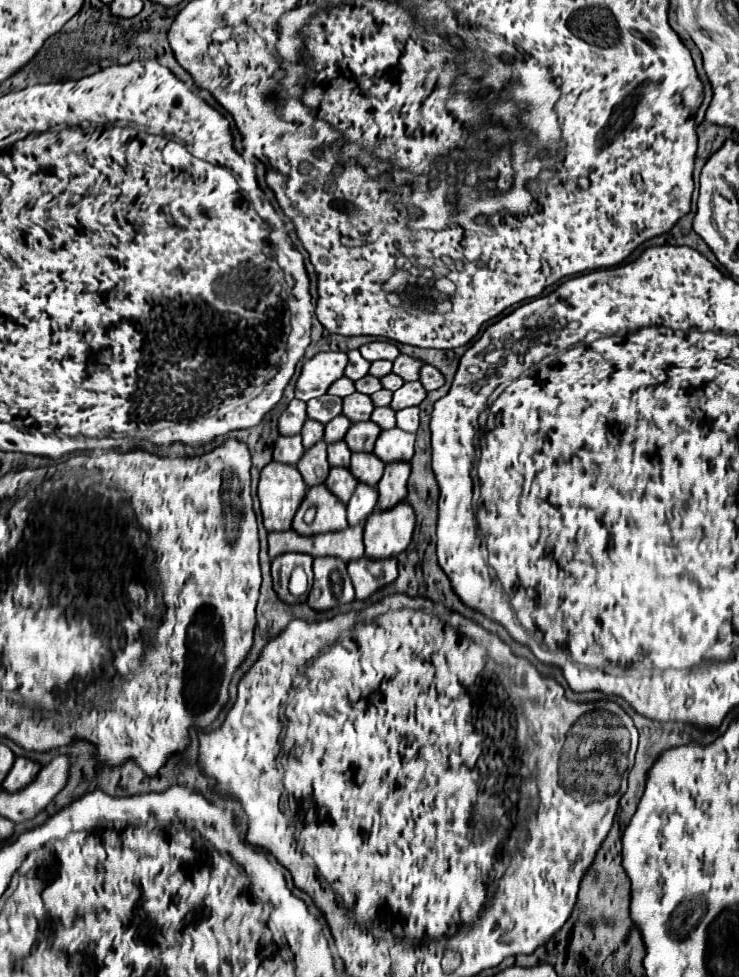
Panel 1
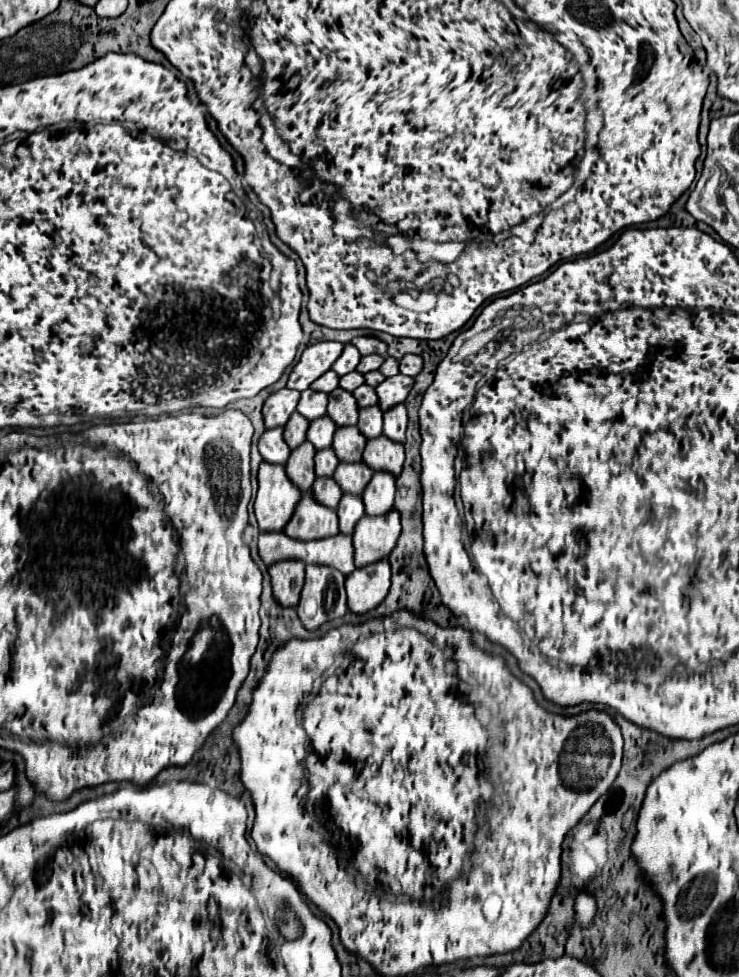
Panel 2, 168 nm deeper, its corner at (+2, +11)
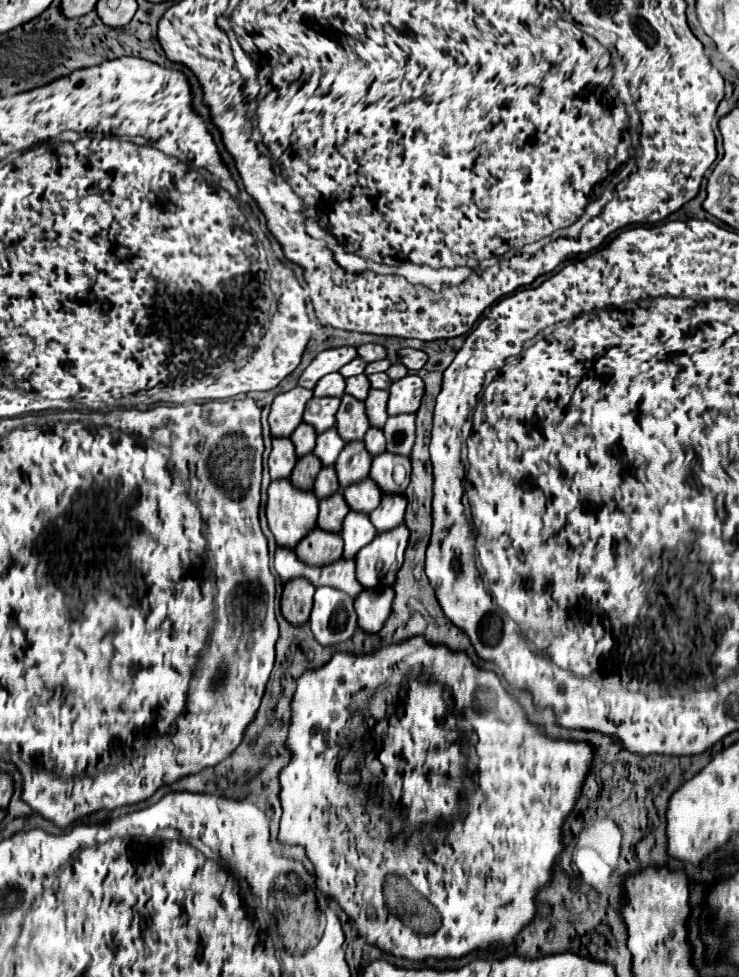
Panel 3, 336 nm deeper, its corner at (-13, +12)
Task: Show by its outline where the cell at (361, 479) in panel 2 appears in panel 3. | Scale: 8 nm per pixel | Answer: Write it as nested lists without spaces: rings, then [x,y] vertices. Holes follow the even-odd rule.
[[[362,480],[360,484],[352,484],[344,490],[344,498],[348,500],[350,510],[354,512],[364,512],[370,514],[382,500],[382,492],[380,488],[370,480]]]

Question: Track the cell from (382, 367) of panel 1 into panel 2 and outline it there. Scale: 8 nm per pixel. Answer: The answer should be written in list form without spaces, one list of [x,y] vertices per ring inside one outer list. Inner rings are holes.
[[[367,355],[367,357],[361,357],[361,363],[357,365],[357,371],[359,373],[369,373],[373,369],[379,369],[381,363],[383,363],[381,355]]]

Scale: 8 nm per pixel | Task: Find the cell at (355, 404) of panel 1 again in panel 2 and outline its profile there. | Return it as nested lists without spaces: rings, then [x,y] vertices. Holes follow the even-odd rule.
[[[341,387],[335,389],[333,393],[329,393],[327,415],[337,423],[337,427],[357,425],[359,405],[357,405],[357,399],[353,397],[353,393],[351,391],[345,391]]]

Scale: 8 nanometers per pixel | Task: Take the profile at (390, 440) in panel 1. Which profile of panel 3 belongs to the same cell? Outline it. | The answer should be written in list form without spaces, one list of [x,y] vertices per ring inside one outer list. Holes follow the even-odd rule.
[[[384,452],[372,460],[370,478],[378,484],[382,494],[404,494],[404,490],[408,486],[408,480],[410,480],[408,476],[402,484],[394,482],[394,468],[396,466],[404,466],[404,470],[410,474],[410,460],[406,456]]]

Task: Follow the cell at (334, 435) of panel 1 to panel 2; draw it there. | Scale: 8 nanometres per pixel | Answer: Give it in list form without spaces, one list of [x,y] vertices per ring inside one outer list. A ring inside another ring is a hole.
[[[329,415],[319,417],[317,421],[311,423],[311,427],[307,431],[307,439],[315,445],[315,449],[325,449],[333,443],[335,429],[337,429],[337,425],[333,425],[333,421],[329,421]]]

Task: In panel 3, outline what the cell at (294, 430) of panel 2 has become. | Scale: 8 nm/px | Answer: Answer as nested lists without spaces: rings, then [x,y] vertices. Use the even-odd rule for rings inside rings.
[[[302,422],[302,424],[292,432],[290,440],[292,440],[294,448],[296,448],[296,456],[306,456],[306,454],[310,454],[310,452],[314,450],[316,432],[312,430],[312,426],[308,426],[308,424]]]

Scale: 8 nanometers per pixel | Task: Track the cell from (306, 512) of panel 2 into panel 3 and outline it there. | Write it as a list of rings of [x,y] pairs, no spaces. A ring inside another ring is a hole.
[[[316,528],[298,544],[296,554],[308,566],[332,564],[342,556],[342,538],[340,534],[332,534]]]

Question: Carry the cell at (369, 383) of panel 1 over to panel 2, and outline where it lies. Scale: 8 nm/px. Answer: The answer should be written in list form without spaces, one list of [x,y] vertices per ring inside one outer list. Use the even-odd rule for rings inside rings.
[[[347,373],[347,375],[343,375],[341,377],[341,381],[339,381],[339,387],[343,387],[343,389],[349,389],[349,391],[355,391],[359,385],[363,385],[365,383],[365,377],[361,375],[361,373]]]

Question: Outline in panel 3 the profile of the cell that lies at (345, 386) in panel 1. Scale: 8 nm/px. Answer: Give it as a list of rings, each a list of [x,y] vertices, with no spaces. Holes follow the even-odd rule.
[[[334,372],[334,374],[322,376],[316,382],[314,396],[320,396],[320,398],[324,398],[324,396],[338,396],[338,398],[342,398],[344,396],[344,388],[346,388],[344,378],[338,372]]]

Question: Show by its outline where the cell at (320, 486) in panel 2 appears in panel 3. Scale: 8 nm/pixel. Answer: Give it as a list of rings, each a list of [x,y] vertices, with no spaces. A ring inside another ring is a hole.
[[[336,492],[330,498],[320,500],[318,524],[320,524],[320,528],[332,528],[332,532],[340,532],[340,524],[348,512],[350,512],[350,508],[348,508],[344,496],[340,492]]]

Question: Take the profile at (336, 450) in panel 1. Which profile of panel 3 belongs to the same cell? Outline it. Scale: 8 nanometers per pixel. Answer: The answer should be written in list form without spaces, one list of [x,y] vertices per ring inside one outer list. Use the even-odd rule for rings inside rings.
[[[332,466],[328,468],[322,468],[318,478],[316,478],[316,484],[314,484],[314,494],[318,500],[324,500],[324,496],[332,496],[332,492],[338,492],[338,478],[336,478],[336,470]]]

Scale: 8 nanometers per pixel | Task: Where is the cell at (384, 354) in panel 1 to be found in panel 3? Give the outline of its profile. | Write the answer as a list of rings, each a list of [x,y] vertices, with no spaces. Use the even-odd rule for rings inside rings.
[[[364,344],[364,346],[358,348],[358,356],[364,358],[364,362],[370,364],[370,362],[376,362],[376,360],[384,358],[386,350],[382,346],[378,346],[378,344]]]

